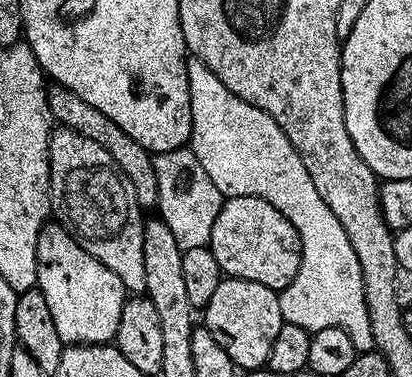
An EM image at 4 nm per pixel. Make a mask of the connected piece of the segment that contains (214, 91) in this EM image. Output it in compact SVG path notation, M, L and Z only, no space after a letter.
M197 57L188 58L188 86L192 112L190 148L202 163L206 175L214 179L214 187L230 197L261 197L266 199L294 227L300 236L300 266L298 275L284 289L279 290L278 307L285 325L302 327L314 334L322 327L338 327L354 339L357 354L374 349L374 334L367 314L366 294L363 290L362 270L346 231L326 207L306 163L286 139L282 127L258 107L238 99Z

